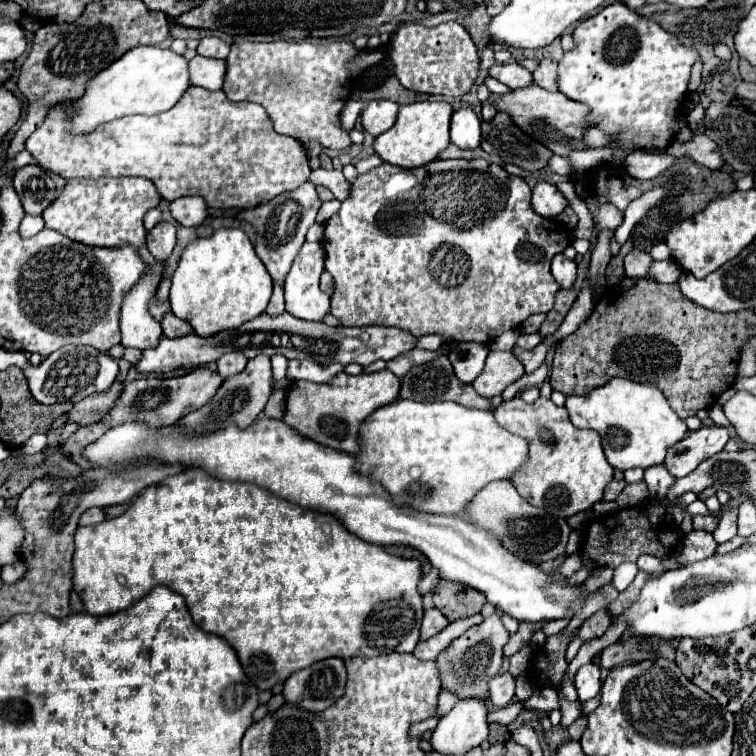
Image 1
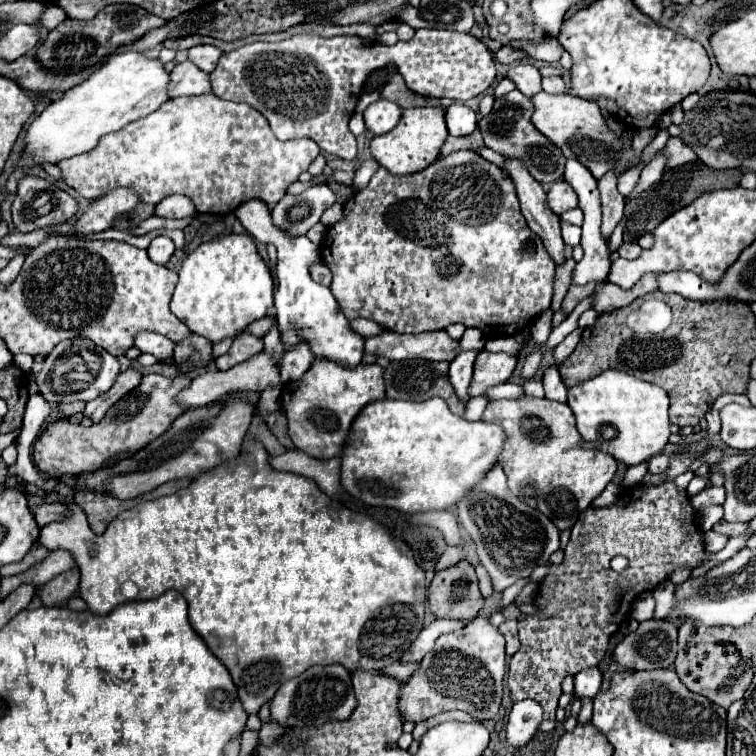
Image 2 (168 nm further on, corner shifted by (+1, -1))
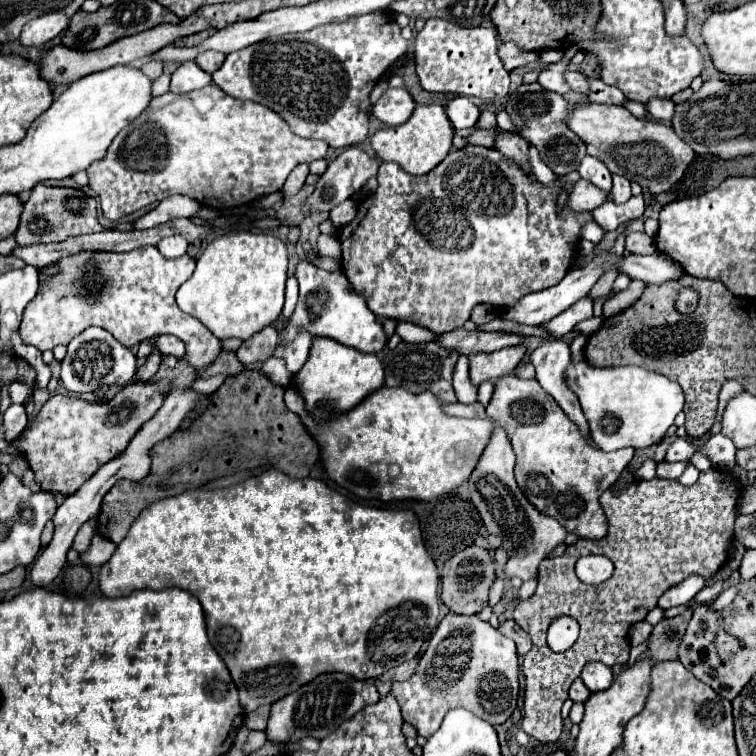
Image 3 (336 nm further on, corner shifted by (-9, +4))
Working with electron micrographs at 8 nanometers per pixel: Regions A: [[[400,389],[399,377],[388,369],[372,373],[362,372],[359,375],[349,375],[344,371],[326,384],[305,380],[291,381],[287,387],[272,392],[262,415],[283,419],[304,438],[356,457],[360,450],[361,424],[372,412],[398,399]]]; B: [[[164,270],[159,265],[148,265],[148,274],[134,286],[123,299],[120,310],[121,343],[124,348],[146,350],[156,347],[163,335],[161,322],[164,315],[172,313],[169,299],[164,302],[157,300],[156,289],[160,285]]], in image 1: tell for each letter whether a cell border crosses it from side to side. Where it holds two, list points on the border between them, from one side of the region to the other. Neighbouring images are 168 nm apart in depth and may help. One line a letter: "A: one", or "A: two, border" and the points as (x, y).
A: two, border (283, 388), (285, 395), (283, 418)
B: two, border (155, 294), (149, 299), (147, 308), (148, 312), (159, 323)

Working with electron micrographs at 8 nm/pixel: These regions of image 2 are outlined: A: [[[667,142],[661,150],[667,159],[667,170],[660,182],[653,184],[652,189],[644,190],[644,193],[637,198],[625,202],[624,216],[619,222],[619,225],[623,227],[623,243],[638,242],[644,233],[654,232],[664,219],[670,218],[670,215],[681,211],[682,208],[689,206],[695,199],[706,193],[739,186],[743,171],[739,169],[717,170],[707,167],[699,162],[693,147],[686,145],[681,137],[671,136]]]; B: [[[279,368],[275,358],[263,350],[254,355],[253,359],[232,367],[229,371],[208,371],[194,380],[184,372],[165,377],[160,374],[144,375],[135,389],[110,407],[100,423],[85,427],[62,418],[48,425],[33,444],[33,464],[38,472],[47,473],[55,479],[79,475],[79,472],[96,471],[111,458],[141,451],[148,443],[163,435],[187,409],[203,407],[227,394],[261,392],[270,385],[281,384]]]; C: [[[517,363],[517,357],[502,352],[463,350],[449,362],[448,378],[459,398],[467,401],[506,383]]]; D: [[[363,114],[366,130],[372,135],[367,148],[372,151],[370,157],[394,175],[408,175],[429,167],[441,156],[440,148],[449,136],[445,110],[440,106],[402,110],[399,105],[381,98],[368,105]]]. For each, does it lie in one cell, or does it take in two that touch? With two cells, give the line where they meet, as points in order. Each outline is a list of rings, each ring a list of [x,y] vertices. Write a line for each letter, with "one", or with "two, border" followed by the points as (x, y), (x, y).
A: two, border (698, 162), (690, 161), (667, 168)
B: two, border (193, 380), (177, 396), (187, 408)
C: two, border (478, 352), (467, 388), (470, 397)
D: two, border (403, 110), (399, 120), (390, 130), (372, 136)

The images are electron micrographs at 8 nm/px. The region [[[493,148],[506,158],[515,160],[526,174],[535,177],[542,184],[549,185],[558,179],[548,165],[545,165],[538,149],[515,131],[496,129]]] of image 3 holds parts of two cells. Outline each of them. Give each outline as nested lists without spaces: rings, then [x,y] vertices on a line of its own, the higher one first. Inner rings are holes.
[[[496,129],[494,147],[506,158],[515,160],[518,166],[528,175],[533,175],[529,161],[529,147],[527,140],[515,131]]]
[[[527,142],[527,144],[529,147],[529,161],[533,171],[532,176],[539,182],[542,182],[542,184],[549,185],[554,183],[558,179],[556,174],[549,169],[548,165],[545,165],[545,162],[540,157],[540,153],[538,153],[538,149],[530,142]]]

